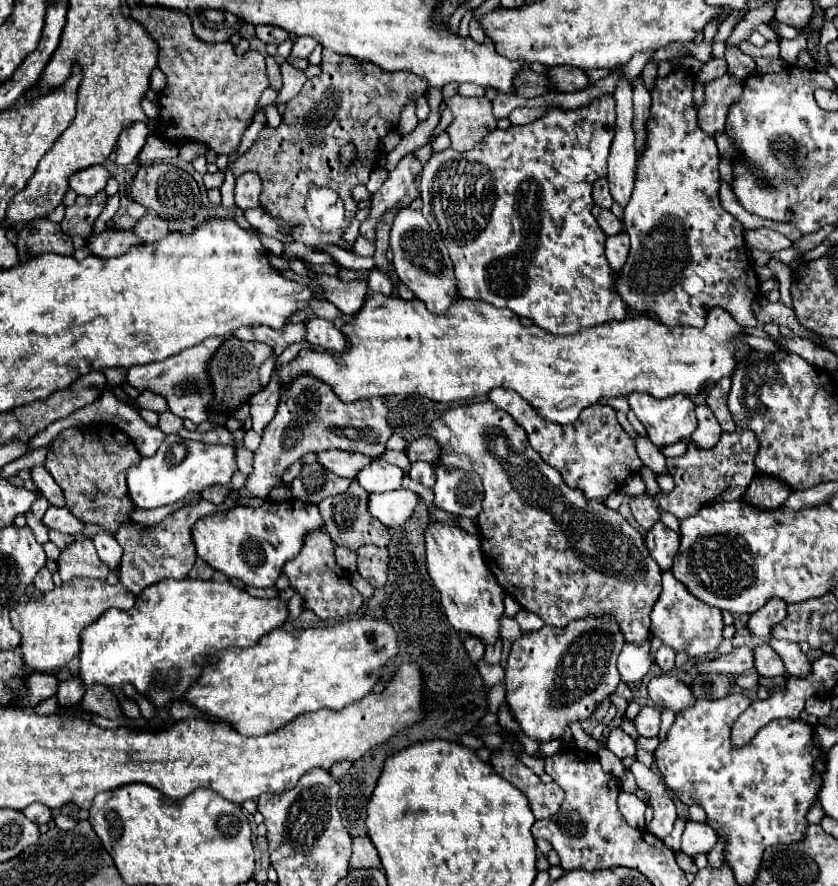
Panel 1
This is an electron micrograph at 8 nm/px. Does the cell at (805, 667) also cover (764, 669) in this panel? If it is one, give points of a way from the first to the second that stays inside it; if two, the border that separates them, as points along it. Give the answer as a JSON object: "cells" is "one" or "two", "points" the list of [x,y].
{"cells":"two","points":[[769,639],[771,647],[775,650],[775,653],[781,656],[782,662],[785,664],[787,675]]}

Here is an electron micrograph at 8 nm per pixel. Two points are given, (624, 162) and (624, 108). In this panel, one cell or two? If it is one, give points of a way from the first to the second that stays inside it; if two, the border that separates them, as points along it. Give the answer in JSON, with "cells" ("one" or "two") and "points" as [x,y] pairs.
{"cells":"one","points":[[624,135]]}

